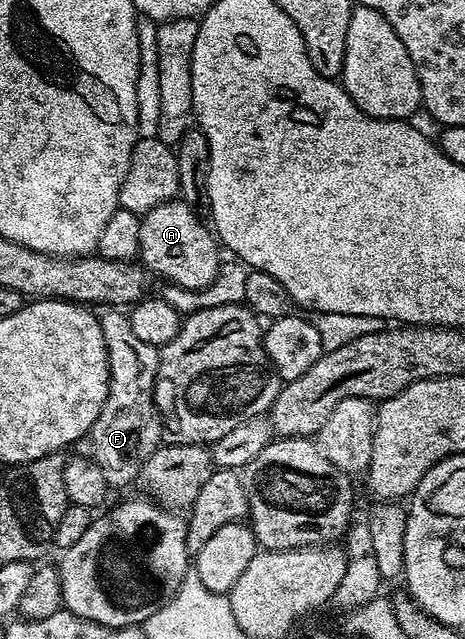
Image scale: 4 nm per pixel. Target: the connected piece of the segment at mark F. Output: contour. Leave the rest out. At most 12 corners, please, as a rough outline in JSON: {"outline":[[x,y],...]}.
{"outline":[[99,314],[108,394],[90,456],[128,485],[162,444],[160,350]]}

